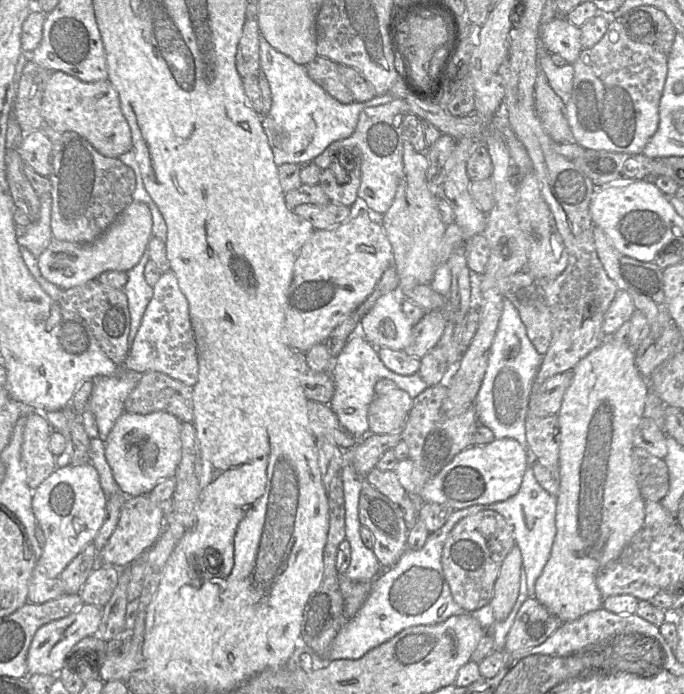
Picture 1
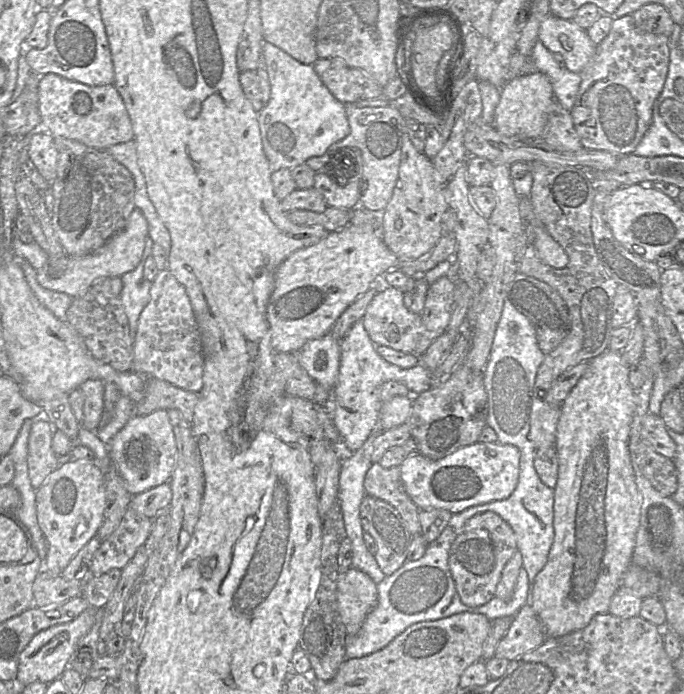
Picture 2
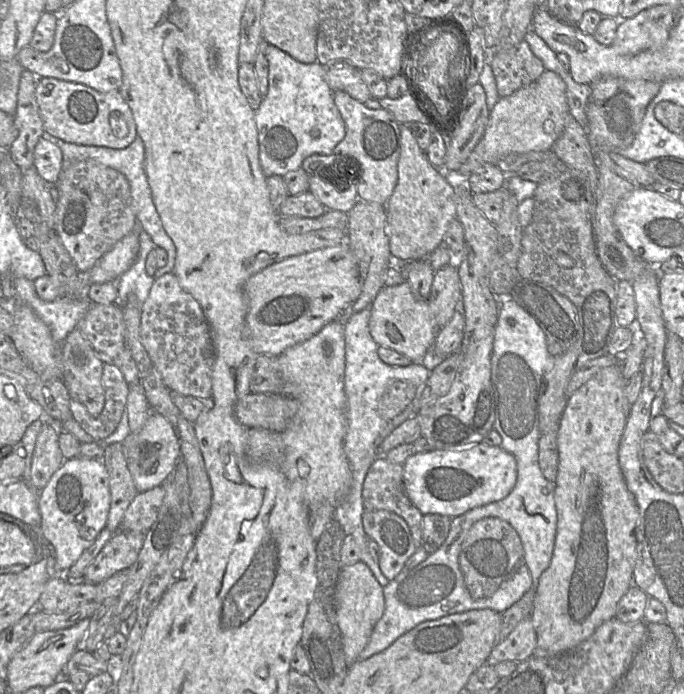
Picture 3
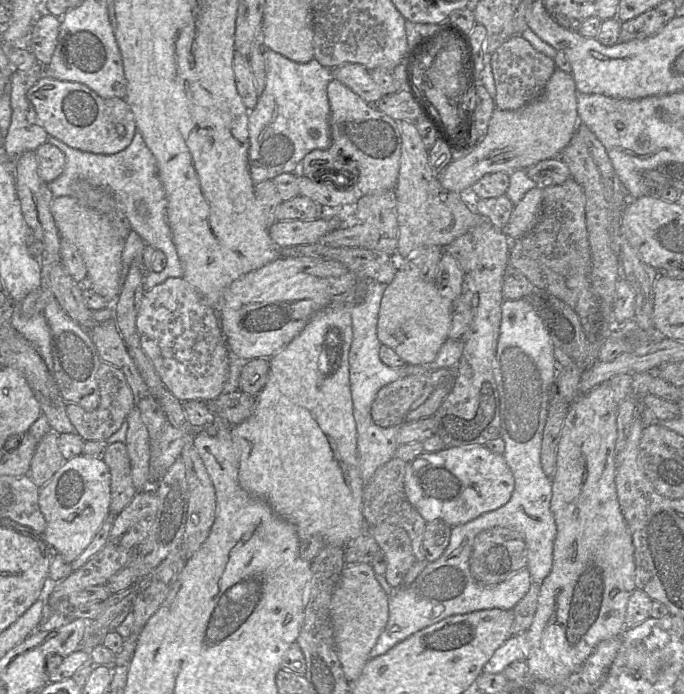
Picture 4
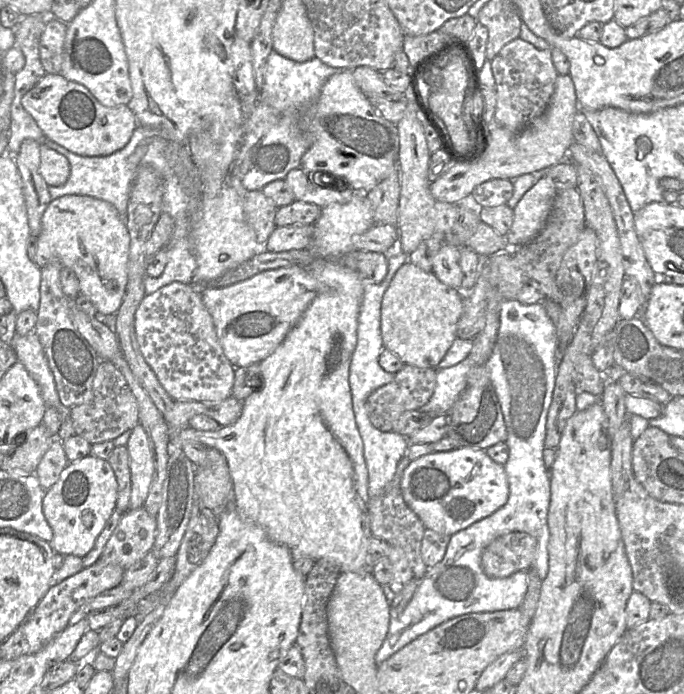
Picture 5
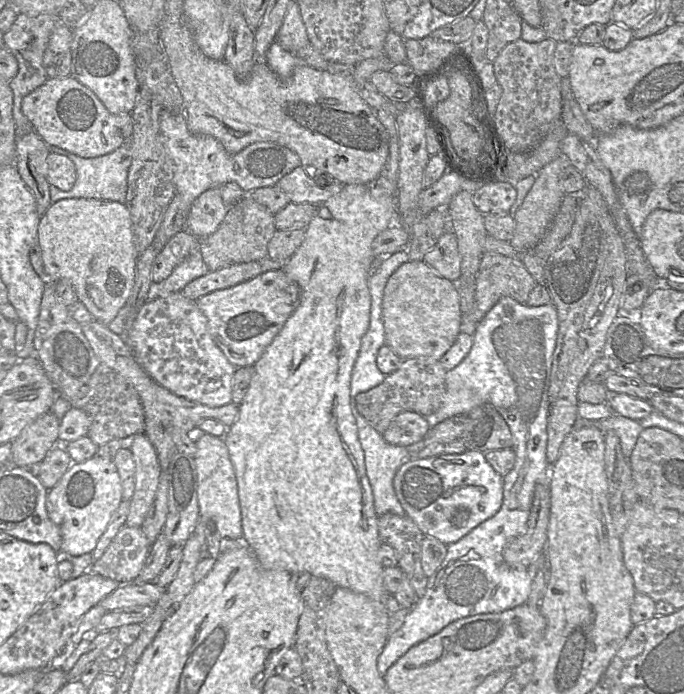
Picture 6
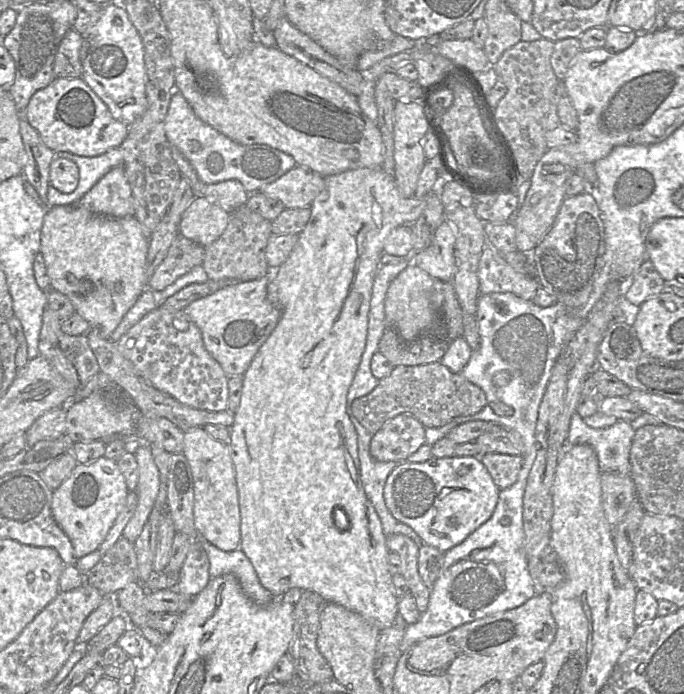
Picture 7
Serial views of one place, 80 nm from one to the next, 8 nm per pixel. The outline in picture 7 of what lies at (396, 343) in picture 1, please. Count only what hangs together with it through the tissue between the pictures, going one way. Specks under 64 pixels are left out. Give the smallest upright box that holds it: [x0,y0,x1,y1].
[385,263,443,341]

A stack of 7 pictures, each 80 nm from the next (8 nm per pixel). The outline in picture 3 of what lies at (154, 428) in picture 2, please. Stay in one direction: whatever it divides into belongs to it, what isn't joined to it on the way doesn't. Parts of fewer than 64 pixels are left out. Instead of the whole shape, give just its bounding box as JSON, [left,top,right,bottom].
[122,410,180,492]

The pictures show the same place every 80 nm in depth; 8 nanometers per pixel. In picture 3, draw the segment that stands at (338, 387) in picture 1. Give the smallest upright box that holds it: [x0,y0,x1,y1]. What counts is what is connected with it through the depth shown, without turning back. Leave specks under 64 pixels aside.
[344,306,430,468]

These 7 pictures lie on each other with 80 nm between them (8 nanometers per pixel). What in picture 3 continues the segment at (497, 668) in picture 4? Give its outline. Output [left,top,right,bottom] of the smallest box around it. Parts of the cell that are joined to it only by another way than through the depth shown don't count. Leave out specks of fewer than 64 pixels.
[487,617,537,666]

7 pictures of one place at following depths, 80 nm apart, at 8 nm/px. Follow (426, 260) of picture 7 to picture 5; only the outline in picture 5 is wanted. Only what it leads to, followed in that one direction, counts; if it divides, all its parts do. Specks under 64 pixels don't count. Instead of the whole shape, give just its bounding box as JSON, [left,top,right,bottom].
[432,244,463,289]

